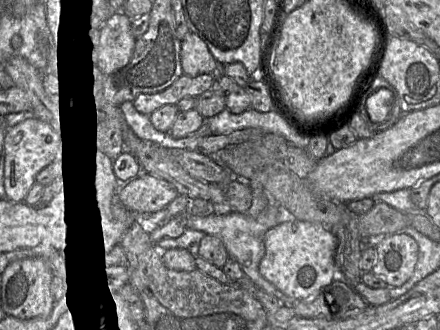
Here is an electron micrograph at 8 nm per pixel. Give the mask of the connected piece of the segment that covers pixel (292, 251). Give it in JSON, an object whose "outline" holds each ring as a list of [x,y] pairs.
{"outline":[[[287,219],[266,232],[264,245],[265,254],[260,261],[259,272],[288,298],[297,301],[307,301],[318,295],[323,288],[334,281],[336,237],[322,225],[302,220]]]}

